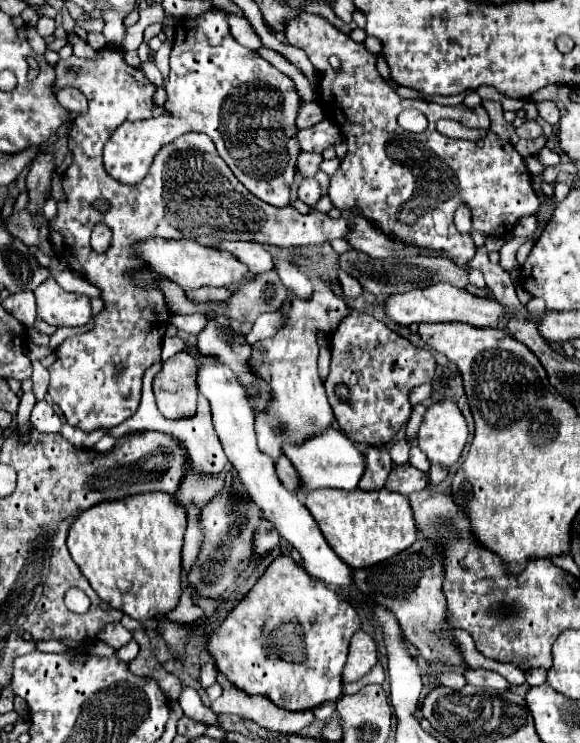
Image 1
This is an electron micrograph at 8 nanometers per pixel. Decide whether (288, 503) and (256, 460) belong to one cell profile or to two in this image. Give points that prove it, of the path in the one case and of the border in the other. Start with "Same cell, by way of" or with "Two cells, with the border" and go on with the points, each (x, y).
Same cell, by way of (268, 483)

